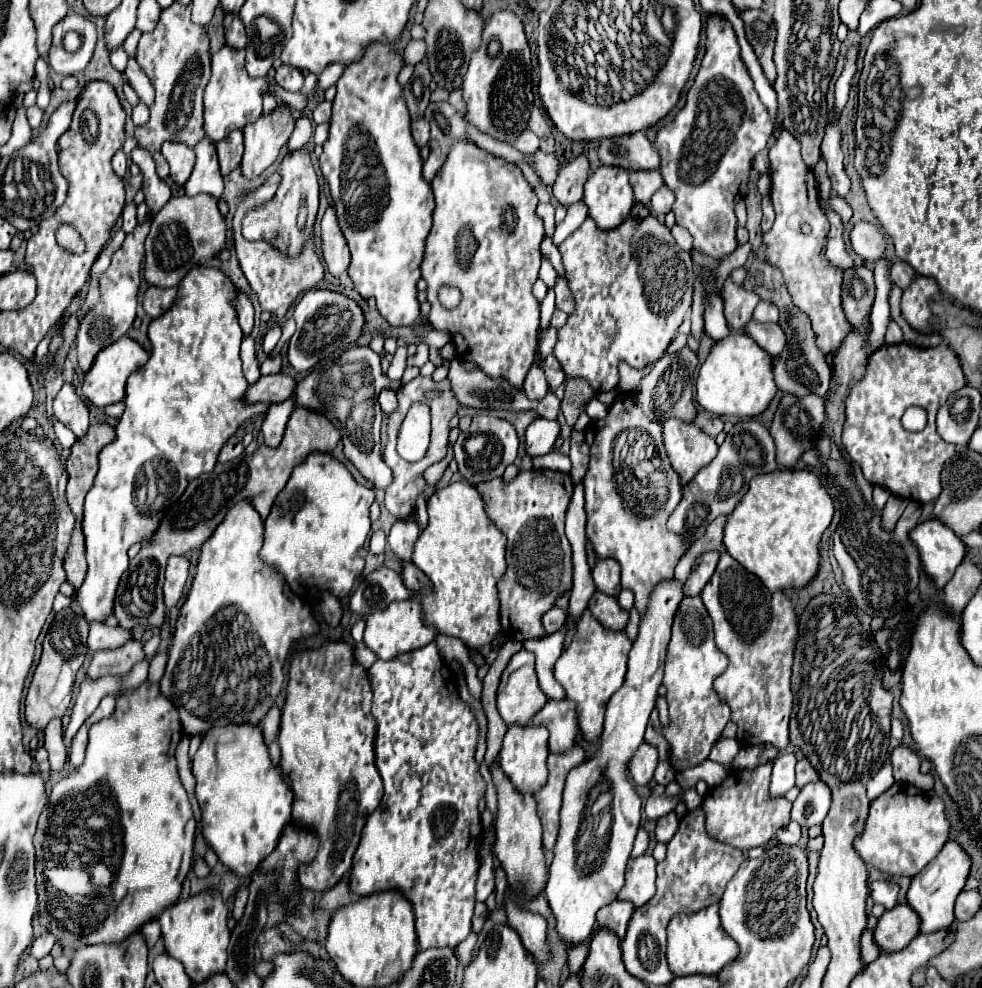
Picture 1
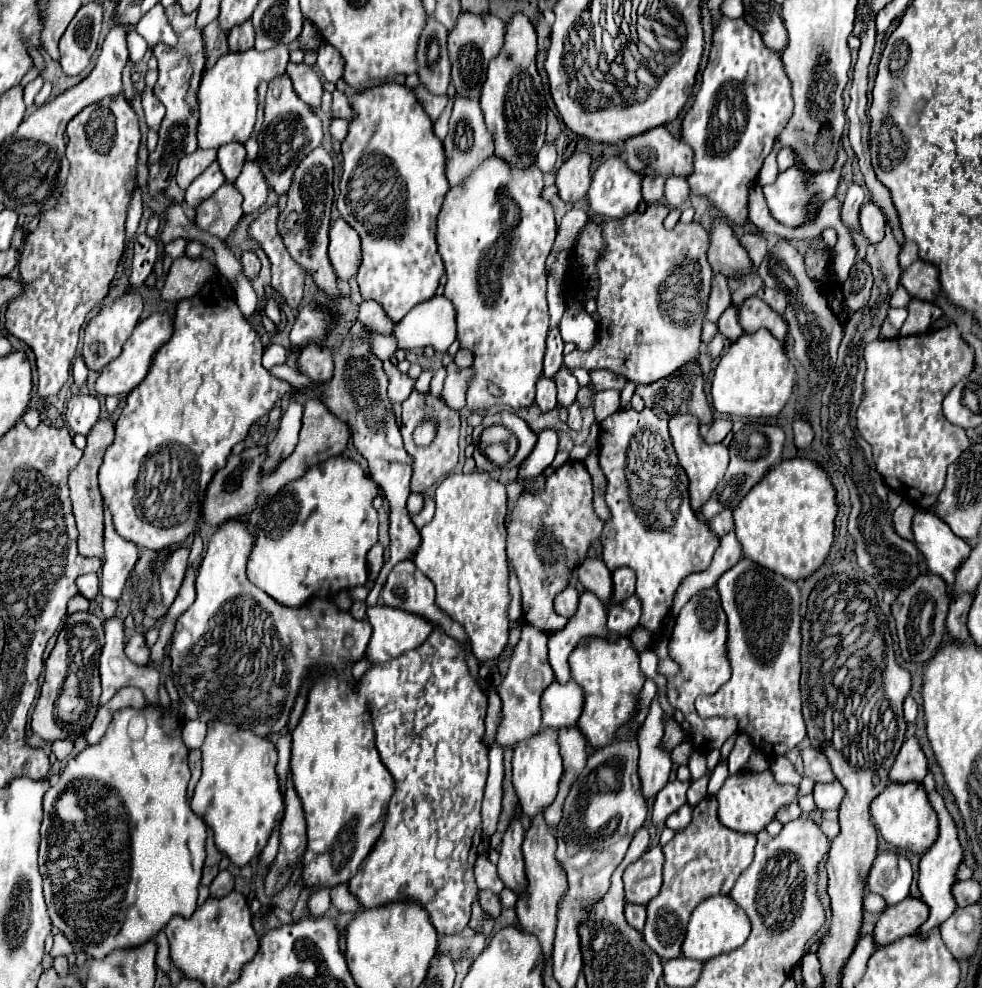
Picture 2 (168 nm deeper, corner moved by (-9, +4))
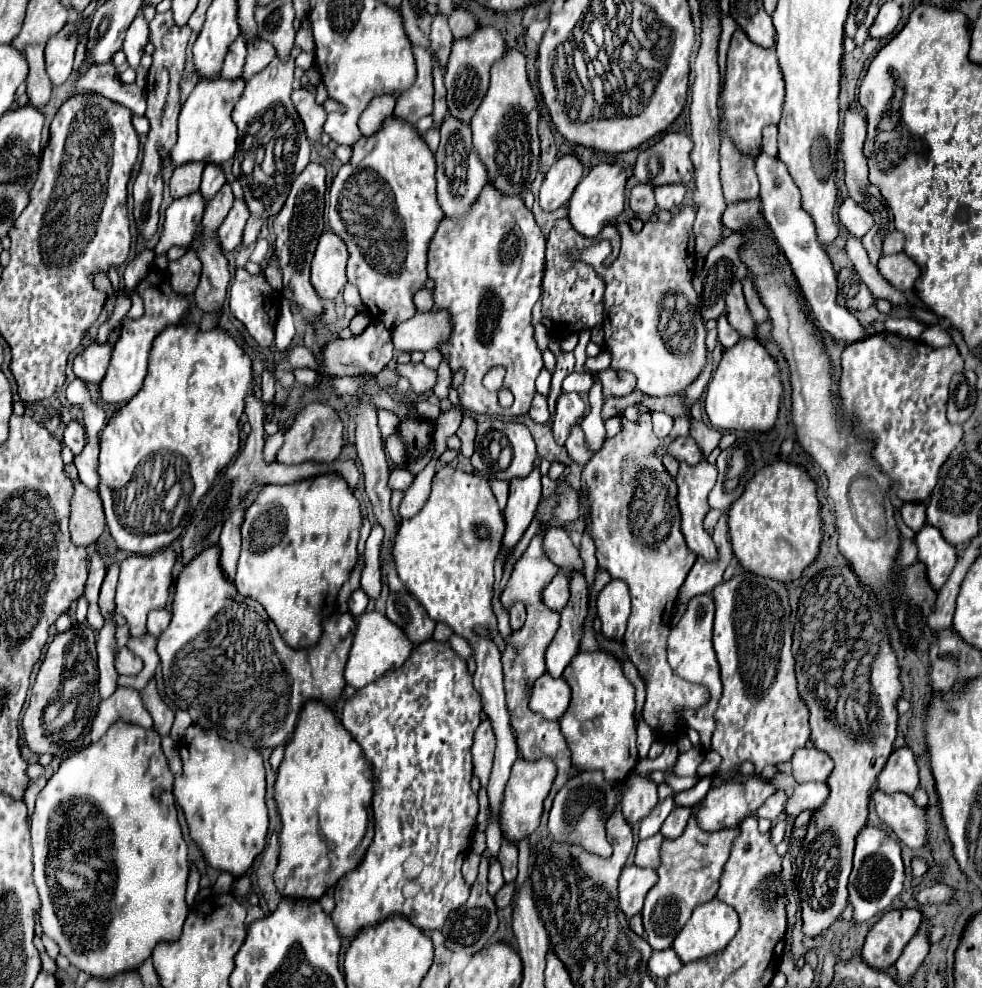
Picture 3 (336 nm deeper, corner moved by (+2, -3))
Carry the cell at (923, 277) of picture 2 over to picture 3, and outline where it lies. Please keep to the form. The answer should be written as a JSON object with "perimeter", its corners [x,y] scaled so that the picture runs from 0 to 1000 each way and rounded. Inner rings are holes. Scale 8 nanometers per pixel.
{"perimeter":[[[909,256],[909,258],[897,258],[893,266],[897,278],[913,293],[926,295],[930,293],[938,272],[928,264],[922,256]]]}

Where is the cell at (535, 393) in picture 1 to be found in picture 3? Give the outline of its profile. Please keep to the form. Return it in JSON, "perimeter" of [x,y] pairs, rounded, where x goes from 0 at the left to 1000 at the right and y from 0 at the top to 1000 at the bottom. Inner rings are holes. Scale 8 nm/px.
{"perimeter":[[[545,400],[543,410],[539,414],[539,420],[545,428],[557,428],[559,426],[559,416],[557,416],[557,404],[553,400]]]}

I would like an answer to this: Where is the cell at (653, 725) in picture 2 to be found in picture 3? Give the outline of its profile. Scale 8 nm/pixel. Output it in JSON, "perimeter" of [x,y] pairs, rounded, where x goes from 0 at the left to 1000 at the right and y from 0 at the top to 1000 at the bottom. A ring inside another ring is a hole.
{"perimeter":[[[643,782],[638,788],[641,799],[634,805],[632,821],[641,835],[653,833],[669,815],[669,795],[661,790],[657,784]]]}

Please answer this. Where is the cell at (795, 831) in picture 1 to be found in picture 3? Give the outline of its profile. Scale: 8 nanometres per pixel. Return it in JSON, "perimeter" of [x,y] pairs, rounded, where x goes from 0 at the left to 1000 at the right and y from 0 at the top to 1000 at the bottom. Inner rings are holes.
{"perimeter":[[[791,801],[791,803],[787,803],[787,805],[779,811],[779,815],[773,817],[771,827],[777,827],[777,829],[783,829],[783,831],[789,831],[789,829],[797,823],[797,819],[799,819],[799,811],[801,811],[799,801]]]}

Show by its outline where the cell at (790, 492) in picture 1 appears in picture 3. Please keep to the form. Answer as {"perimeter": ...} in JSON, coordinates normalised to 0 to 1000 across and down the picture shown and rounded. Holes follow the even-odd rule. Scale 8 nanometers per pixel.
{"perimeter":[[[799,467],[779,471],[742,513],[740,531],[746,560],[759,578],[803,590],[812,586],[834,560],[838,541],[830,489],[814,471]]]}

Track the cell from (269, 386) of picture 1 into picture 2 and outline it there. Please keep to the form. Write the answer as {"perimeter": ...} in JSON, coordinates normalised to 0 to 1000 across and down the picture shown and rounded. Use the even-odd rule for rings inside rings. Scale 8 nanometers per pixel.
{"perimeter":[[[316,348],[308,352],[305,360],[301,362],[301,374],[308,381],[314,381],[318,387],[334,387],[338,383],[338,356],[324,348]]]}

